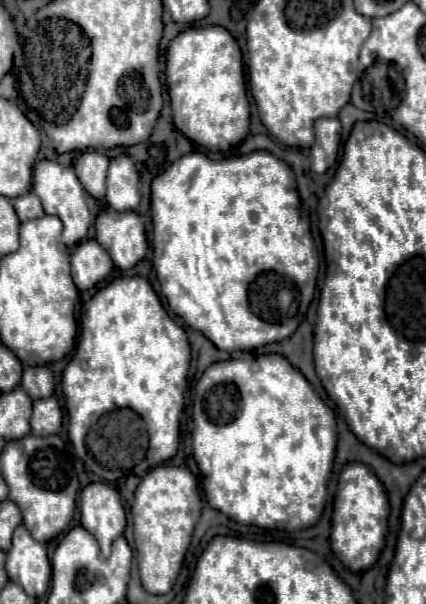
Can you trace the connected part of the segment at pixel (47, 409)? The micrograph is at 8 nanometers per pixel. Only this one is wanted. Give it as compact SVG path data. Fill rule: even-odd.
M55 397L37 399L33 403L33 415L31 415L31 433L37 433L39 437L53 435L61 429L61 409Z

